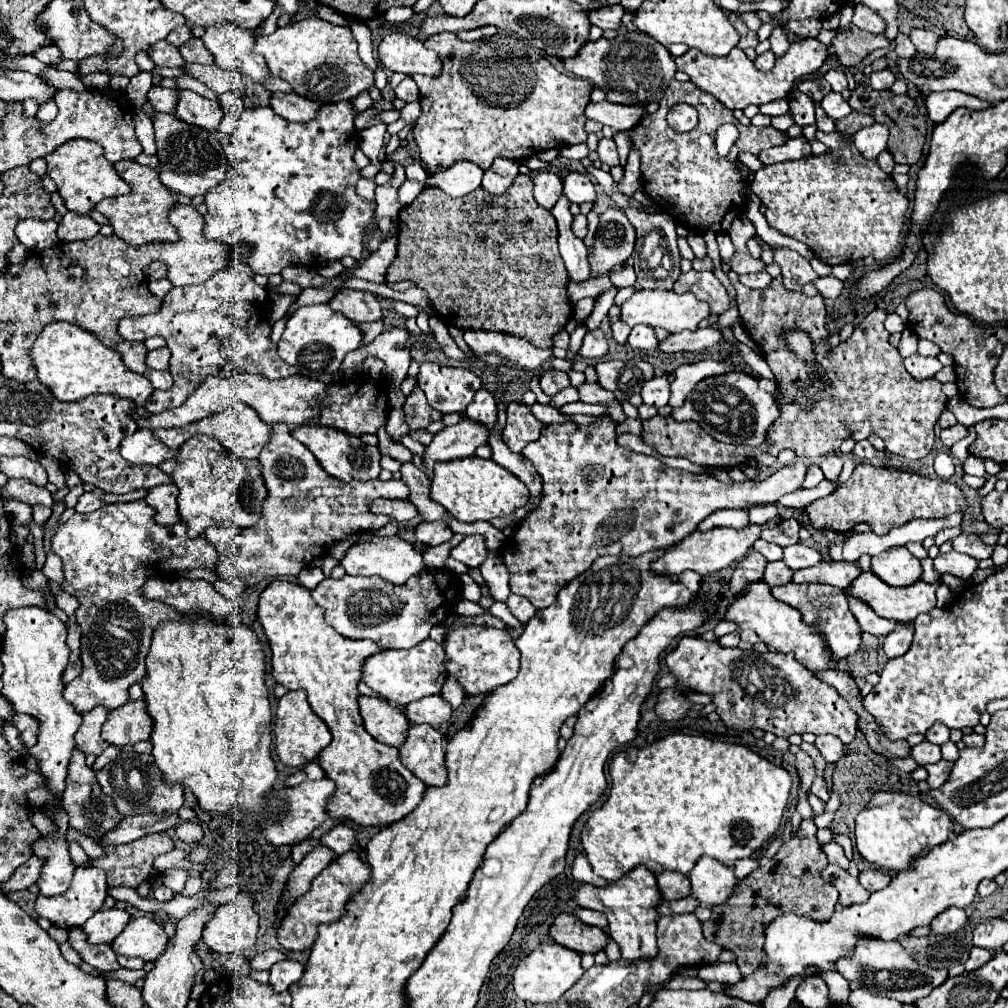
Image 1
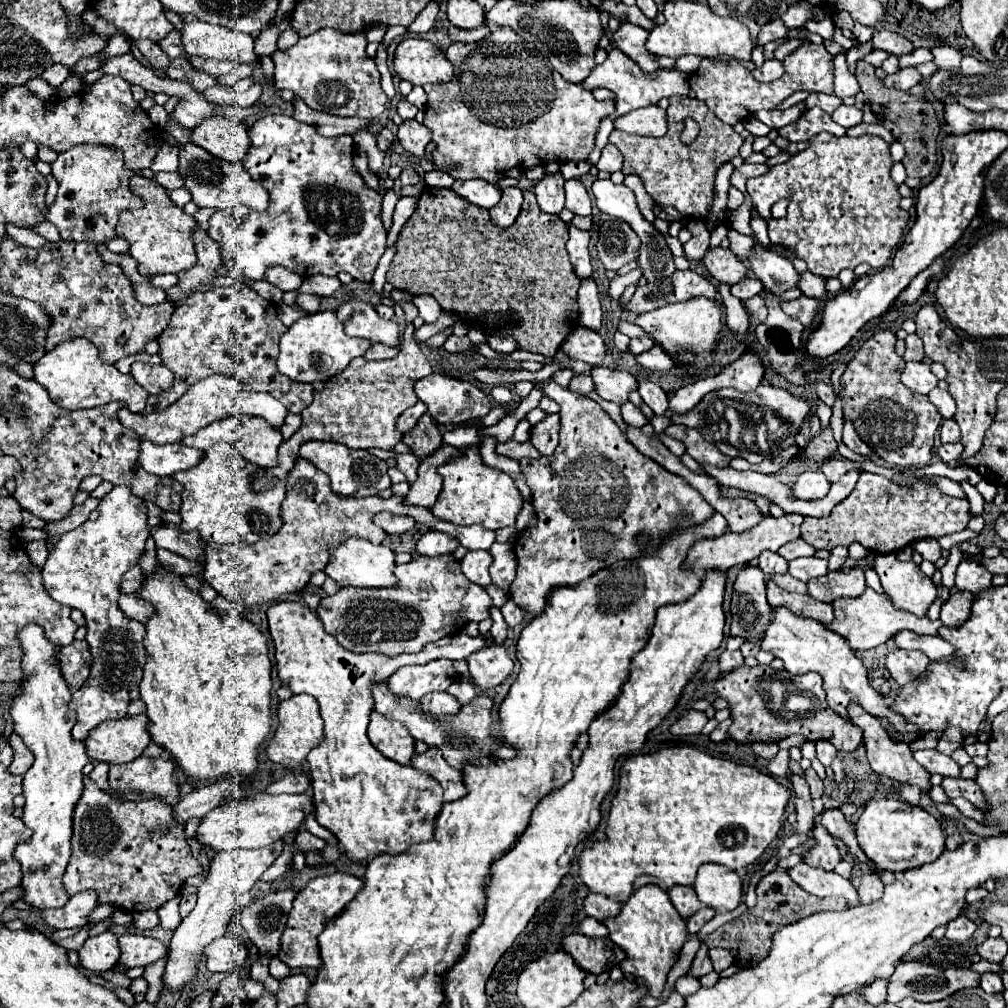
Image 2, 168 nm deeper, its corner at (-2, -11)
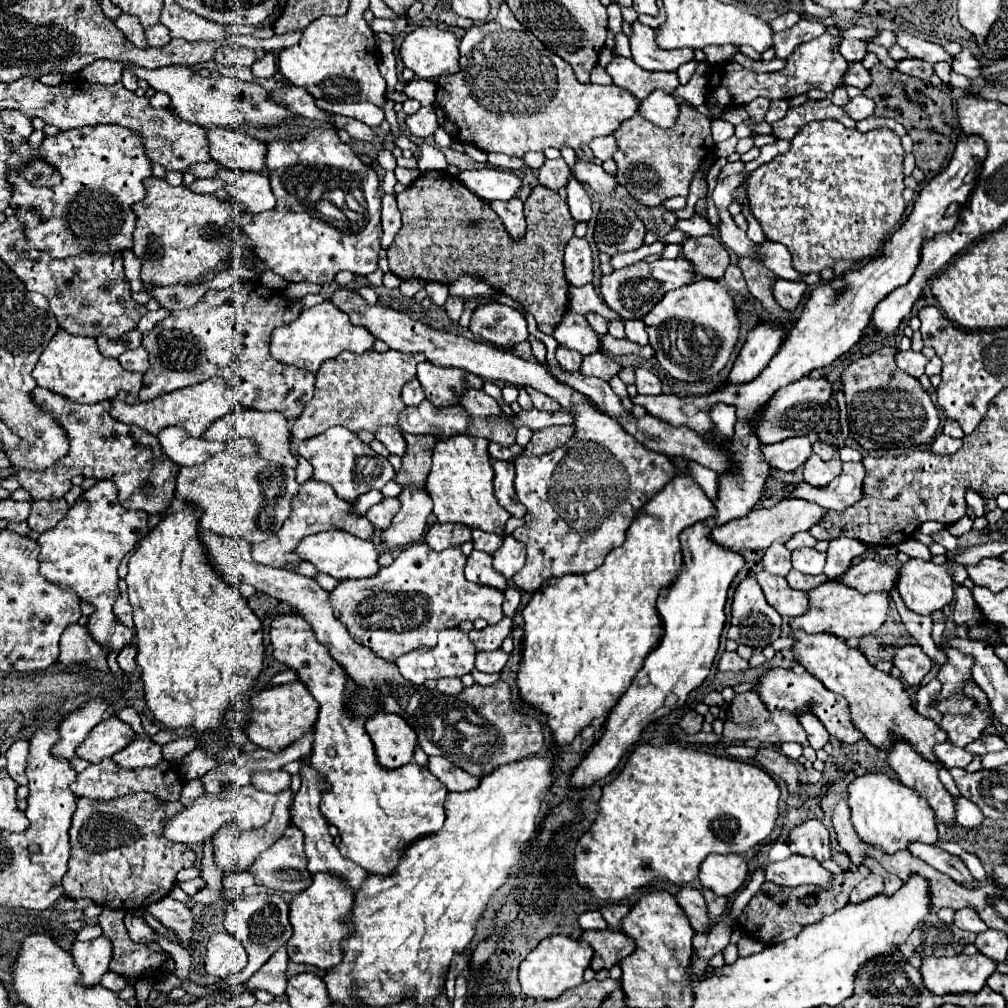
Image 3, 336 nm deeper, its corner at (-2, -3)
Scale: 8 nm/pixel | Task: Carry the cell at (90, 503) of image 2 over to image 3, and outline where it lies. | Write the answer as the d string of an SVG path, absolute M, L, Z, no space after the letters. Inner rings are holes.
M65 498L59 500L33 500L31 502L31 516L27 520L29 528L43 534L49 528L53 528L65 514L69 512L69 506L65 502Z

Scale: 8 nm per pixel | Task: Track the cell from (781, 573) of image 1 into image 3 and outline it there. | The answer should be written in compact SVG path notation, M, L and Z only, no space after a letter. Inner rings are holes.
M791 570L787 574L787 582L791 588L795 590L803 590L803 592L809 592L813 588L817 588L819 584L827 582L827 576L825 574L817 574L817 576L807 576L807 574L801 574L797 570Z

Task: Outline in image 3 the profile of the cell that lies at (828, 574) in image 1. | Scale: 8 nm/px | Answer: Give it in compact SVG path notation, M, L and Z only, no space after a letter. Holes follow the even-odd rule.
M865 558L861 564L853 564L839 582L859 592L889 592L897 584L897 572L893 566Z

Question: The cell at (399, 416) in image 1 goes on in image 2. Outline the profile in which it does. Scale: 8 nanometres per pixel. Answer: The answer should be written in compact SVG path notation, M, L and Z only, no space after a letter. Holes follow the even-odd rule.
M417 402L415 406L407 408L407 410L397 418L397 430L399 430L401 434L409 432L409 430L417 424L417 420L423 416L423 412L425 412L425 410L427 410L427 408L425 408L425 404L423 404L423 402Z

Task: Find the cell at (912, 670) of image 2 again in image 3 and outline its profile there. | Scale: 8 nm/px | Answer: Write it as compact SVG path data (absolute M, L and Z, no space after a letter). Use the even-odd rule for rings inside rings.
M903 646L895 652L893 664L901 670L903 680L911 686L919 686L921 680L929 674L933 662L931 658L921 650L921 646Z

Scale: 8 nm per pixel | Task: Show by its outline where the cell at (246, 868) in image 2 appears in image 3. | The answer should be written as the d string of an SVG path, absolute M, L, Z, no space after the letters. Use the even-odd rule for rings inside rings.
M287 788L285 792L279 792L277 794L277 804L275 804L273 816L271 816L269 824L265 824L265 828L255 828L253 832L237 832L237 824L225 824L225 828L221 832L217 832L217 836L213 838L213 854L215 854L217 866L221 868L223 874L231 874L235 870L237 872L247 870L261 852L265 852L277 838L283 836L283 830L291 822L291 814L289 814L291 800L293 800L291 788Z

